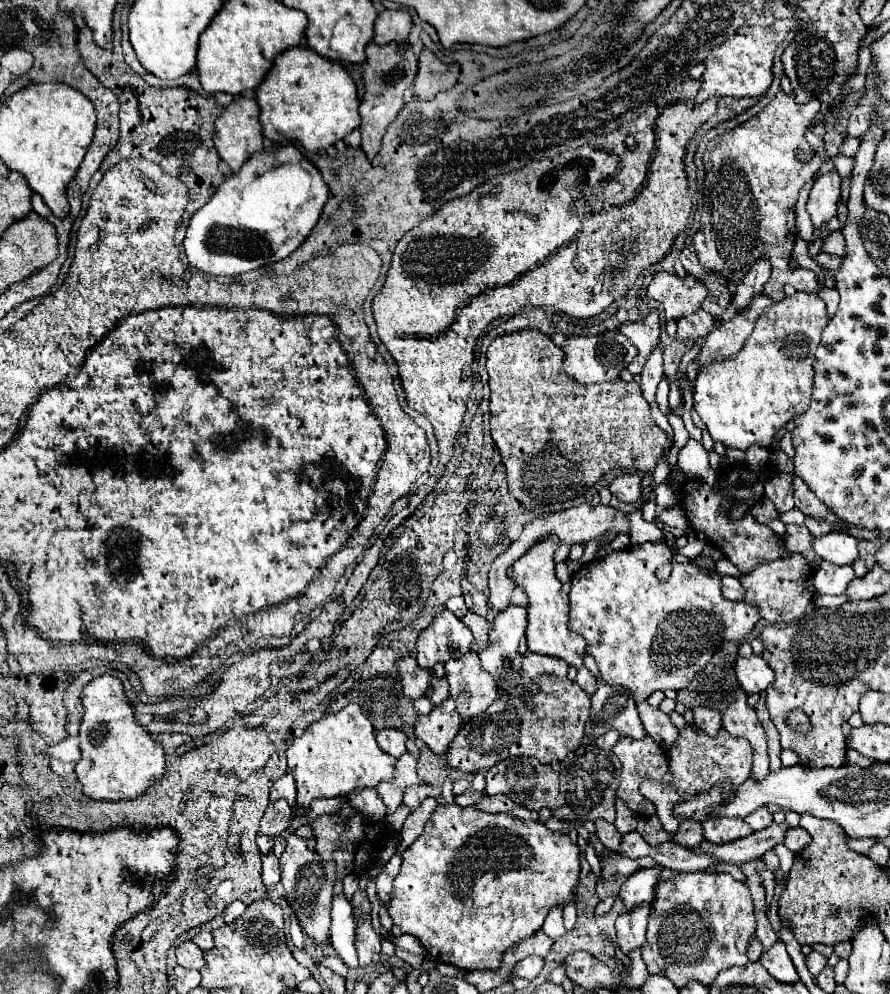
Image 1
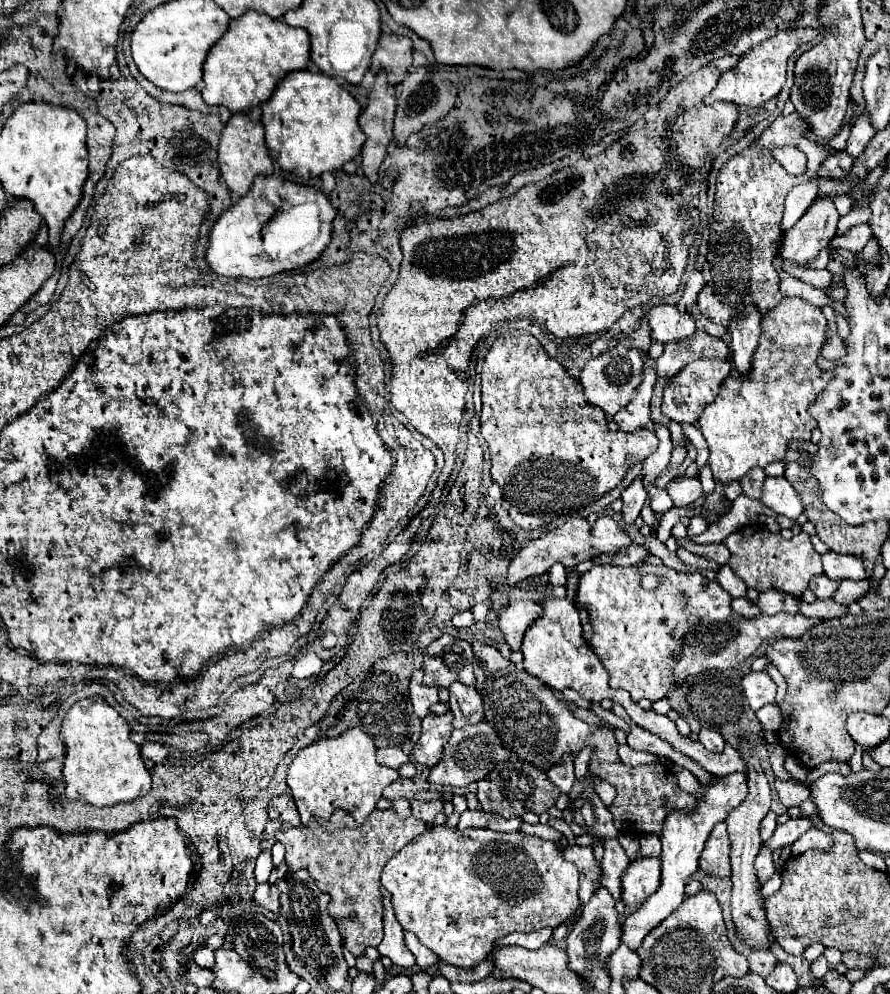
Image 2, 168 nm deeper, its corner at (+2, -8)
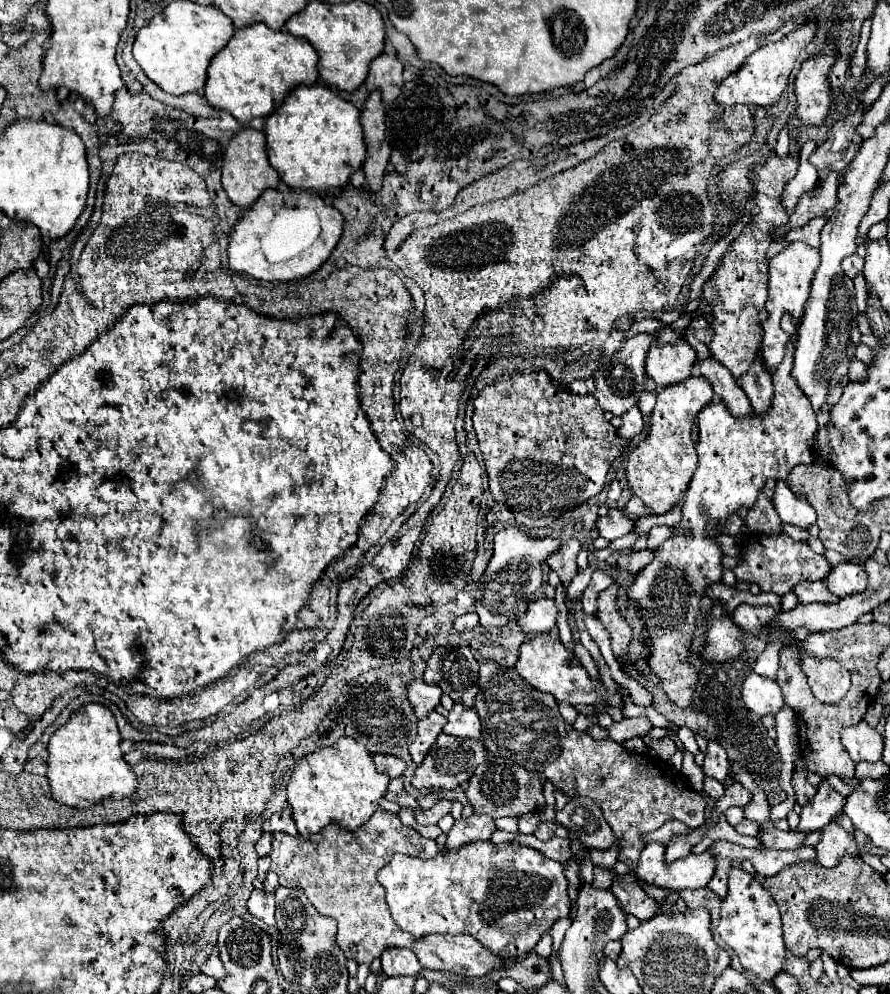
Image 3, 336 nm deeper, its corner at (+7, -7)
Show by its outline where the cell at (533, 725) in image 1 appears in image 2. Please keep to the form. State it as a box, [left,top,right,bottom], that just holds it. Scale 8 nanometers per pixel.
[429,722,509,786]

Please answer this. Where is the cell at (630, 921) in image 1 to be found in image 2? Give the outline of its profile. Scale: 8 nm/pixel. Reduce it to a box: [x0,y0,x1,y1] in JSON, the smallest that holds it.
[621,772,747,950]

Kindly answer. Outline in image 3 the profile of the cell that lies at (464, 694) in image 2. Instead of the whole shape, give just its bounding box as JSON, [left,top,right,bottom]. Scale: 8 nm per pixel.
[444,701,480,739]

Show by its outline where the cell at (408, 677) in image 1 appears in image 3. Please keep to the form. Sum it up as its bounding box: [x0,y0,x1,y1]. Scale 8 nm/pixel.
[406,679,442,719]

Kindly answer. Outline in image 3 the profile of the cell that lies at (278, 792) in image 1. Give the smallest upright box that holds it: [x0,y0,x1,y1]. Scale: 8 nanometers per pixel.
[262,809,298,835]

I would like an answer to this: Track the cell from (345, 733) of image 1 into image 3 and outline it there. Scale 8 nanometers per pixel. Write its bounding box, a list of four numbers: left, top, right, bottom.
[286,737,390,837]

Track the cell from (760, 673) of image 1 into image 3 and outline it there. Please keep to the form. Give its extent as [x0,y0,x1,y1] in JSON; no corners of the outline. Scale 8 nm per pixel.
[742,673,784,717]

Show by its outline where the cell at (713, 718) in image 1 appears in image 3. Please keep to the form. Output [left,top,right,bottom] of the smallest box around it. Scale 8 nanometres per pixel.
[702,741,728,781]

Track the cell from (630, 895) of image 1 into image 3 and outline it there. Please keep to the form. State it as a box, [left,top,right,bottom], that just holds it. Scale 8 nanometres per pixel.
[634,843,714,889]

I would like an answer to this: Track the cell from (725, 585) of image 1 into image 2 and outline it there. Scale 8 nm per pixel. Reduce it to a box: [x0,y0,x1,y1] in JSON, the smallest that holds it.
[731,596,761,618]

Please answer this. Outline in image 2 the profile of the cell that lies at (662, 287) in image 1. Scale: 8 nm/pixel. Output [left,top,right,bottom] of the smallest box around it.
[649,306,695,346]

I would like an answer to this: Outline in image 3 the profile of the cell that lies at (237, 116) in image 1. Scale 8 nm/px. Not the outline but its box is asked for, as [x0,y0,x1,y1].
[222,127,280,209]

